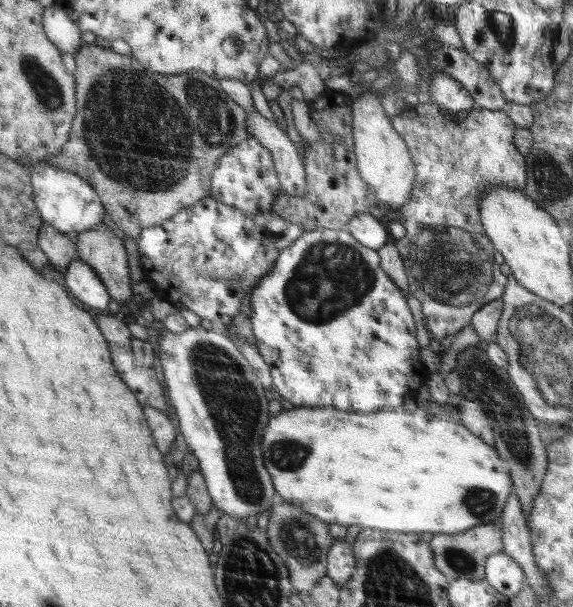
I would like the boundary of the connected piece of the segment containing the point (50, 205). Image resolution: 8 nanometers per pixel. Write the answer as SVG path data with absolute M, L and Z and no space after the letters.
M47 161L37 162L31 169L33 197L44 224L74 237L92 230L93 227L104 225L103 221L107 221L104 204L100 199L101 195L83 176L77 175L76 172L53 167Z

